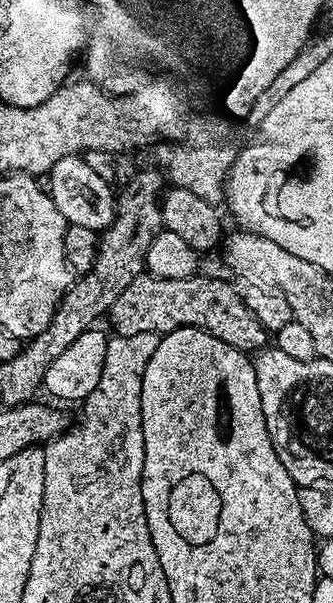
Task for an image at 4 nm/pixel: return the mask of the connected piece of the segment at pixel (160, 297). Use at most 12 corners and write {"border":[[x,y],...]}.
{"border":[[143,274],[107,314],[118,336],[180,328],[256,354],[270,333],[217,276]]}

